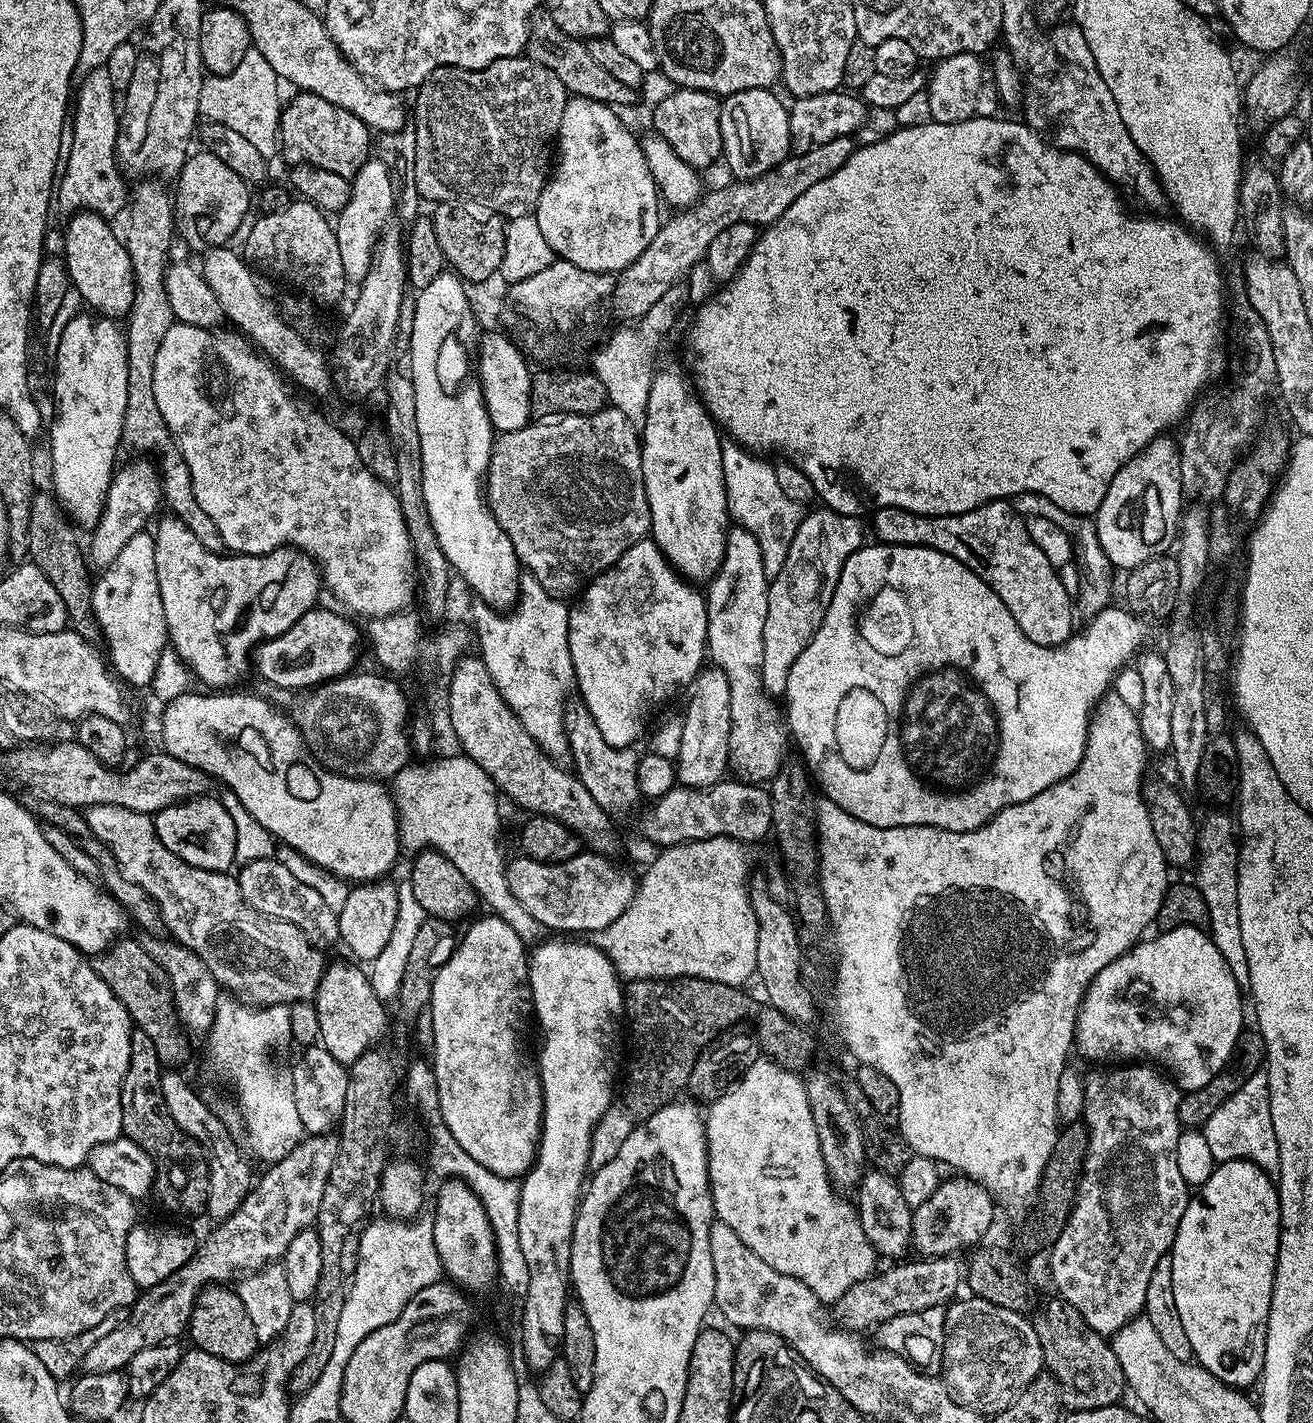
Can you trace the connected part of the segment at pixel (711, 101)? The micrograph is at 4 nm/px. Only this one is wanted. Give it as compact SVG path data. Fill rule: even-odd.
M677 87L672 91L676 92L662 97L652 112L655 135L661 136L682 162L686 162L691 168L705 170L716 159L721 159L724 150L720 125L721 101L710 92L693 88Z

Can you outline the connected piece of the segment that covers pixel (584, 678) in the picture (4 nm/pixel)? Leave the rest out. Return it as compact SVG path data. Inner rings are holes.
M645 538L639 540L634 546L630 546L630 550L626 550L626 554L622 554L622 558L618 558L618 562L614 562L601 572L595 580L591 581L583 589L582 595L575 601L574 607L568 614L568 641L570 642L570 658L574 666L574 674L576 675L574 684L580 688L579 699L590 710L590 714L594 718L594 722L598 726L598 730L602 730L602 738L610 746L615 748L630 748L637 742L636 739L644 732L644 727L648 724L648 719L663 706L667 700L672 700L676 695L683 693L685 689L691 685L693 678L699 674L702 665L706 660L706 649L708 647L708 606L706 596L703 591L700 592L695 583L689 582L669 564L668 559L662 554L662 550L657 546L655 540Z

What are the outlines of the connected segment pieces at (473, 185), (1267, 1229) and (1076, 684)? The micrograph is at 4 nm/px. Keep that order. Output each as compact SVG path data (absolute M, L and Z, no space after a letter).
M524 54L496 60L481 72L465 68L437 68L415 89L414 96L416 153L412 159L412 173L421 201L473 200L492 205L505 218L526 215L535 209L548 183L562 110L566 110L570 99L566 86L558 82L552 71Z
M1226 1160L1217 1163L1212 1169L1210 1178L1206 1178L1204 1184L1199 1185L1195 1189L1194 1195L1189 1199L1186 1210L1182 1214L1182 1222L1178 1222L1178 1230L1176 1237L1172 1243L1172 1251L1170 1253L1172 1258L1172 1269L1174 1270L1174 1303L1178 1306L1178 1315L1182 1318L1182 1326L1186 1330L1186 1335L1190 1338L1190 1346L1192 1347L1192 1354L1195 1363L1204 1368L1210 1374L1217 1376L1220 1381L1228 1385L1230 1388L1237 1390L1247 1389L1247 1384L1255 1385L1260 1379L1260 1371L1264 1369L1264 1355L1266 1354L1266 1330L1268 1329L1268 1315L1270 1314L1270 1298L1274 1290L1274 1274L1276 1273L1276 1259L1278 1258L1278 1246L1280 1245L1280 1194L1277 1185L1274 1183L1273 1177L1266 1175L1257 1164L1251 1164L1249 1160Z
M879 542L865 543L842 566L838 586L830 598L824 620L810 638L806 650L798 654L798 662L790 666L790 678L786 678L783 699L786 704L786 727L791 739L800 747L806 765L819 791L832 800L846 814L879 828L894 826L934 826L942 830L969 832L978 830L993 820L1001 810L1026 802L1052 784L1065 780L1082 762L1088 748L1088 723L1100 699L1111 689L1120 669L1125 667L1145 647L1145 621L1127 607L1109 606L1091 617L1084 629L1073 634L1059 648L1038 646L1022 634L1014 614L1006 610L1006 602L990 590L974 570L970 570L958 558L942 554L938 550L918 546L894 546Z

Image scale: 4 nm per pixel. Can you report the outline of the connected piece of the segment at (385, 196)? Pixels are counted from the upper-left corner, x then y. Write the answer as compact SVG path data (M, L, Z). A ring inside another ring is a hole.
M370 158L355 176L351 177L352 189L350 202L341 212L335 213L334 227L338 238L338 254L342 254L342 270L344 279L349 285L358 286L366 278L370 270L372 256L376 252L376 244L380 235L389 227L394 216L394 197L390 182L390 169L383 159Z

